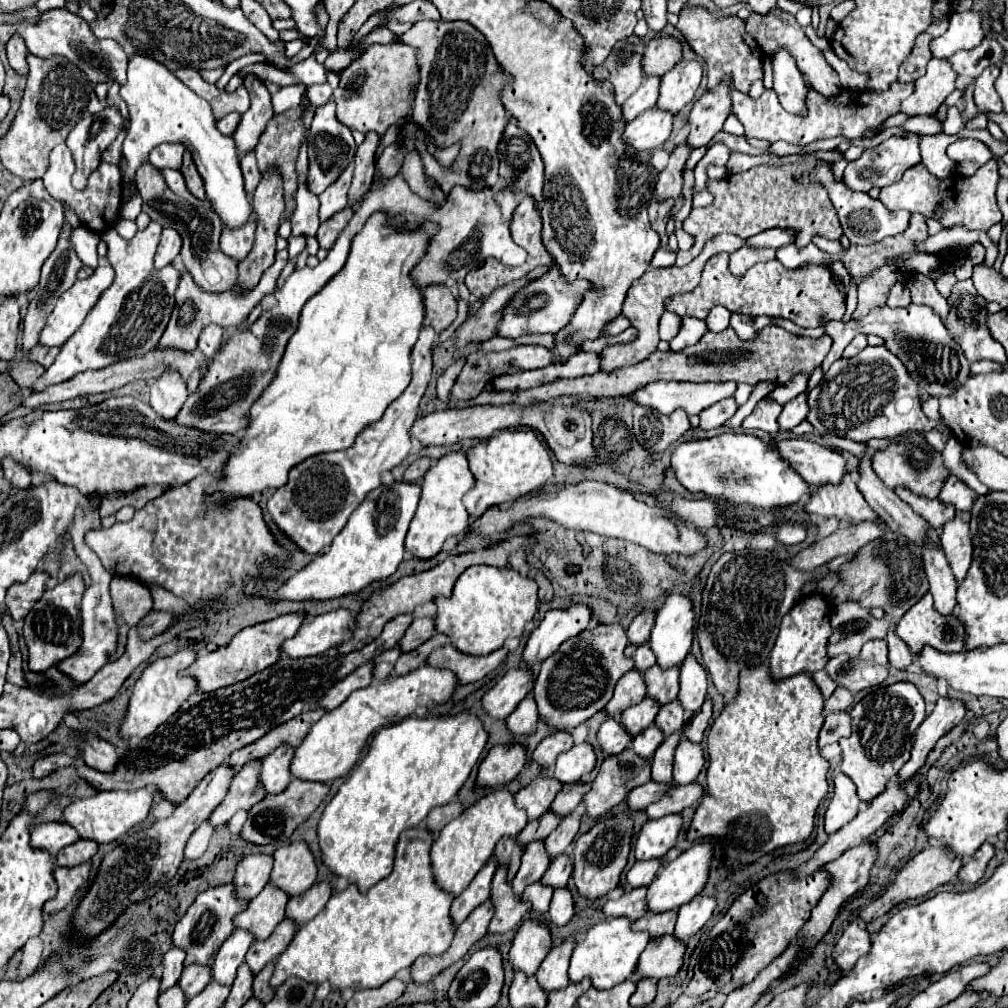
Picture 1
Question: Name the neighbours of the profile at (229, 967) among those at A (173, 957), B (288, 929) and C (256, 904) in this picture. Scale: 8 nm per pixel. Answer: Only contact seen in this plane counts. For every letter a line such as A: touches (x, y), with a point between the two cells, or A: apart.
A: apart
B: touches (247, 951)
C: touches (246, 931)

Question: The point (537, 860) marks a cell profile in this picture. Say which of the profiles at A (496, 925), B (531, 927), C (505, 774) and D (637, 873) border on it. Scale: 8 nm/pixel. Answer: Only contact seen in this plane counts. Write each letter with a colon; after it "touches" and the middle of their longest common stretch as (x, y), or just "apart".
A: touches (513, 891)
B: apart
C: apart
D: apart

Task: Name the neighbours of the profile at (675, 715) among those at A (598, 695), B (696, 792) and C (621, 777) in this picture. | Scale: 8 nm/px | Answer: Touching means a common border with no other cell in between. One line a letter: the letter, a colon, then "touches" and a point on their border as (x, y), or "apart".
A: apart
B: apart
C: apart

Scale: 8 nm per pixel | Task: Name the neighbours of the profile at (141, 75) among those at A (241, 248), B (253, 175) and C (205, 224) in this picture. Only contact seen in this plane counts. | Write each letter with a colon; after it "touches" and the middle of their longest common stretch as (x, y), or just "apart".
A: touches (239, 225)
B: touches (243, 178)
C: touches (218, 215)

